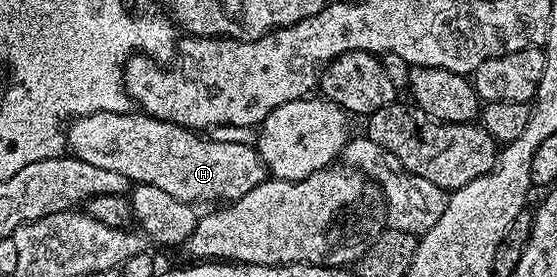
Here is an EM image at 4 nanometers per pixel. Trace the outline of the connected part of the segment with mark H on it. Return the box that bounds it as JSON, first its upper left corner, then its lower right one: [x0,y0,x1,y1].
[65,111,268,203]

